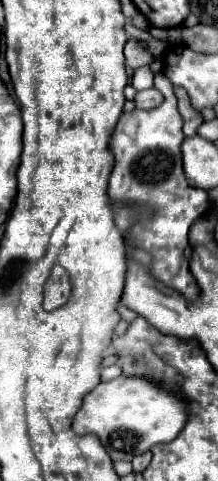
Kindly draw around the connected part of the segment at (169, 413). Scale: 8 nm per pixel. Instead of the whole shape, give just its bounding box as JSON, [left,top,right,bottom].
[73,375,187,461]

